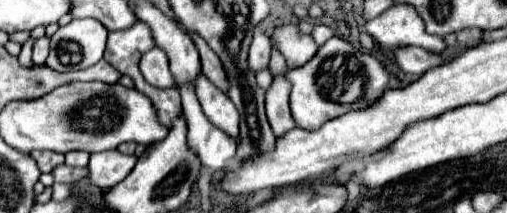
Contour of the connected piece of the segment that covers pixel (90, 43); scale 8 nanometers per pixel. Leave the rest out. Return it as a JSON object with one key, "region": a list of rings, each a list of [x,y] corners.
{"region":[[[72,19],[52,35],[46,65],[60,73],[92,67],[104,55],[106,35],[108,31],[100,21]]]}

